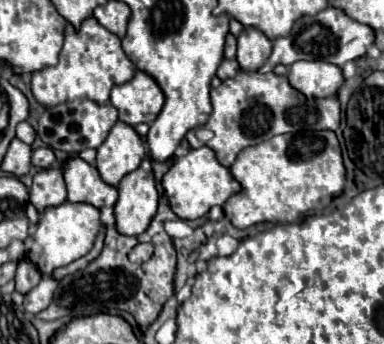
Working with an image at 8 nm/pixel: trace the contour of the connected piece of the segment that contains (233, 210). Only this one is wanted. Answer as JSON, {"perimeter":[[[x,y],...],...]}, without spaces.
{"perimeter":[[[332,130],[322,132],[308,132],[308,134],[282,134],[274,136],[268,142],[262,142],[258,146],[244,148],[236,162],[230,168],[232,176],[242,184],[242,190],[234,194],[226,204],[223,205],[224,214],[230,218],[230,222],[236,228],[248,228],[252,224],[264,222],[296,222],[300,214],[308,210],[322,210],[326,208],[332,198],[342,194],[344,182],[346,182],[346,170],[342,162],[342,152],[338,138]]]}

